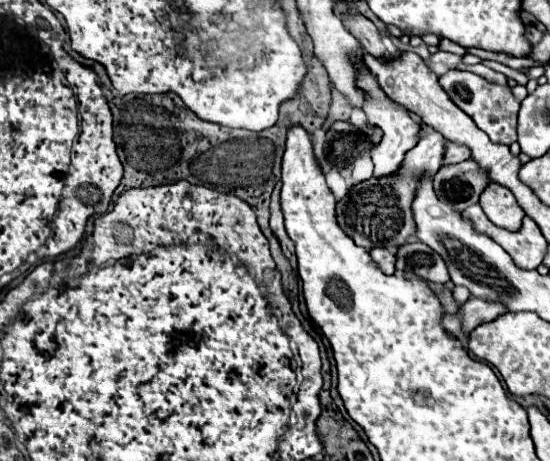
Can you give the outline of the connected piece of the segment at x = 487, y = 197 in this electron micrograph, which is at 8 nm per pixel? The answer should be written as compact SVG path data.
M490 181L480 195L480 207L494 225L504 227L508 231L520 229L524 211L516 203L516 199L512 199L512 193L506 187L500 187L498 183Z

